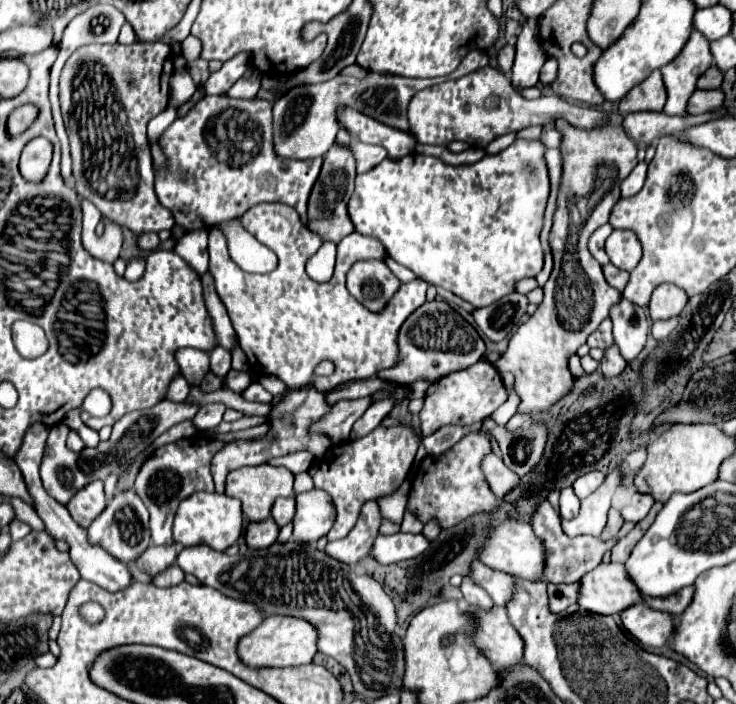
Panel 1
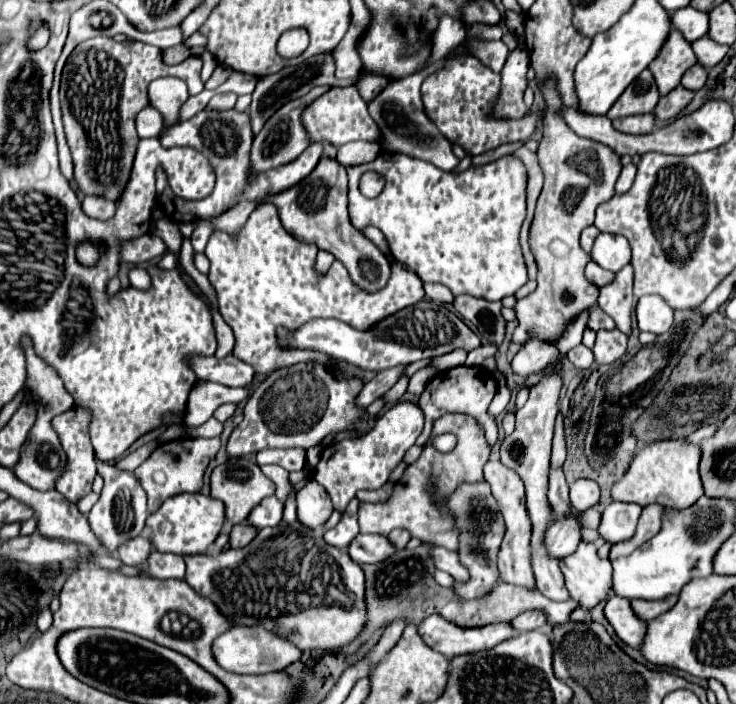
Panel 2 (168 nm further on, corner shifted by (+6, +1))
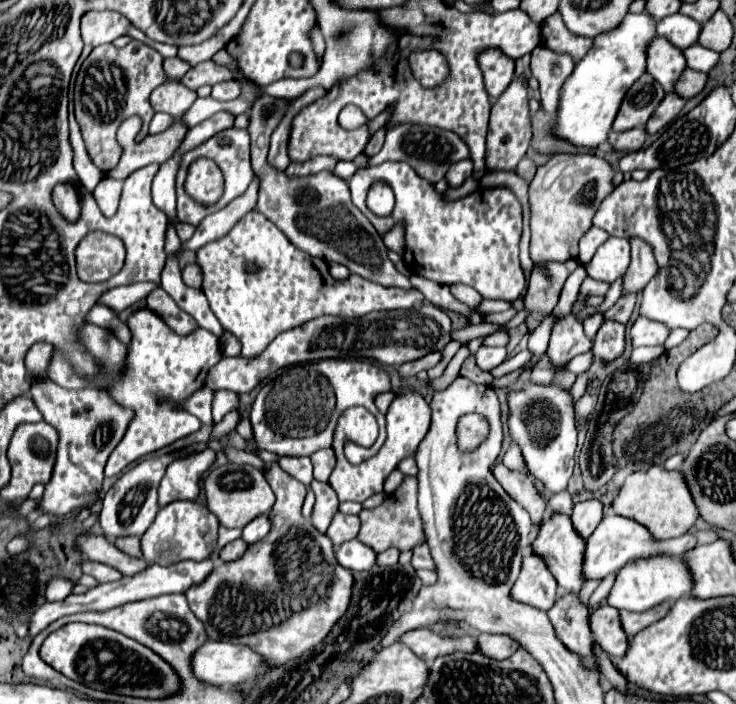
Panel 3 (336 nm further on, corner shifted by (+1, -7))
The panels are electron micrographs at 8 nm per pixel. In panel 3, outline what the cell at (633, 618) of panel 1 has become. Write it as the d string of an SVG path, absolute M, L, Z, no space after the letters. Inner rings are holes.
M599 606L591 612L589 618L591 632L595 634L597 644L607 652L609 658L619 660L629 648L629 636L619 624L619 610L611 606Z

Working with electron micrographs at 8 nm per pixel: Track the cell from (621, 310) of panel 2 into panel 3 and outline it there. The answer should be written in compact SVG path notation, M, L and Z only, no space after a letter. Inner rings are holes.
M631 240L631 264L623 276L623 294L639 294L655 276L657 262L643 240Z

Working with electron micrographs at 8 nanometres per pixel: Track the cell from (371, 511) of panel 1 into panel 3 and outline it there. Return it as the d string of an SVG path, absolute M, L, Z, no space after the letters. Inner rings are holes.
M341 512L335 514L335 518L327 530L327 536L335 548L343 542L357 538L357 534L359 534L359 516L345 516Z

